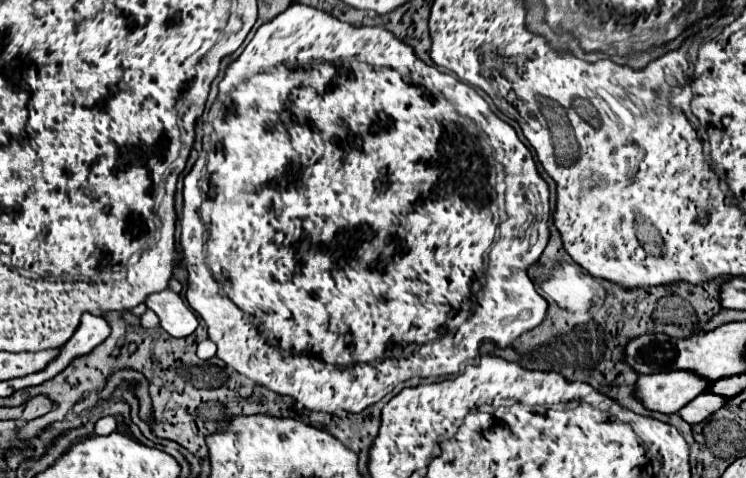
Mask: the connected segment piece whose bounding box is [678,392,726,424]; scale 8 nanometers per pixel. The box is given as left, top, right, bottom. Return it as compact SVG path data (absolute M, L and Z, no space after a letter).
M700 394L696 396L696 400L690 400L684 408L680 408L680 418L688 424L698 424L702 420L706 420L712 412L716 412L722 404L724 404L724 396L716 396L716 394Z

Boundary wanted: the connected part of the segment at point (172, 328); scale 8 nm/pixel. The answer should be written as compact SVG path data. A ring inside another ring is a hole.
M162 290L146 298L148 310L152 310L160 326L174 338L186 338L198 328L198 316L184 302L184 298L172 290Z

